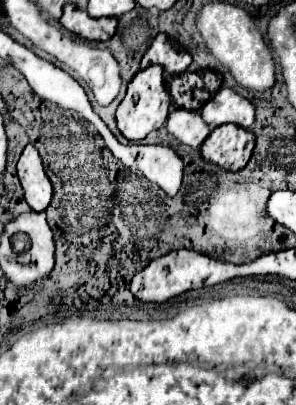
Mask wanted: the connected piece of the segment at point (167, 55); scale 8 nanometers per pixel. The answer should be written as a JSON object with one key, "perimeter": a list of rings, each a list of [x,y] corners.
{"perimeter":[[[158,34],[152,42],[152,46],[148,48],[148,52],[142,56],[142,62],[140,62],[140,68],[148,68],[150,64],[160,64],[164,66],[166,72],[170,74],[180,74],[188,68],[188,64],[192,62],[190,54],[188,52],[180,52],[172,46],[172,42],[164,36],[164,34]]]}

